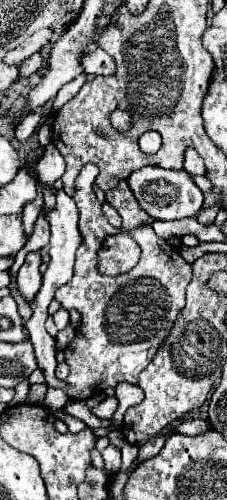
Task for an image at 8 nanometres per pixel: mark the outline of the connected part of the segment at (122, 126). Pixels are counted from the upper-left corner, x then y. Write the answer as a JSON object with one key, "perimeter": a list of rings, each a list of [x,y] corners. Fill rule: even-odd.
{"perimeter":[[[116,111],[116,113],[112,113],[110,121],[112,121],[112,125],[114,125],[116,129],[120,129],[120,131],[130,129],[130,117],[128,117],[128,113],[124,113],[124,111]]]}

